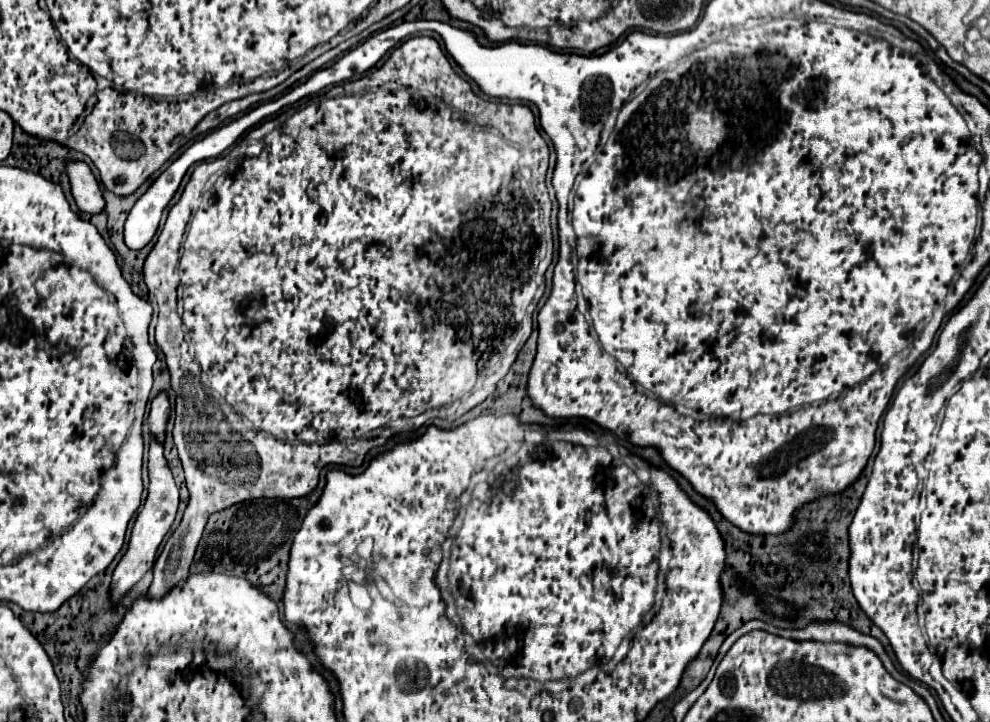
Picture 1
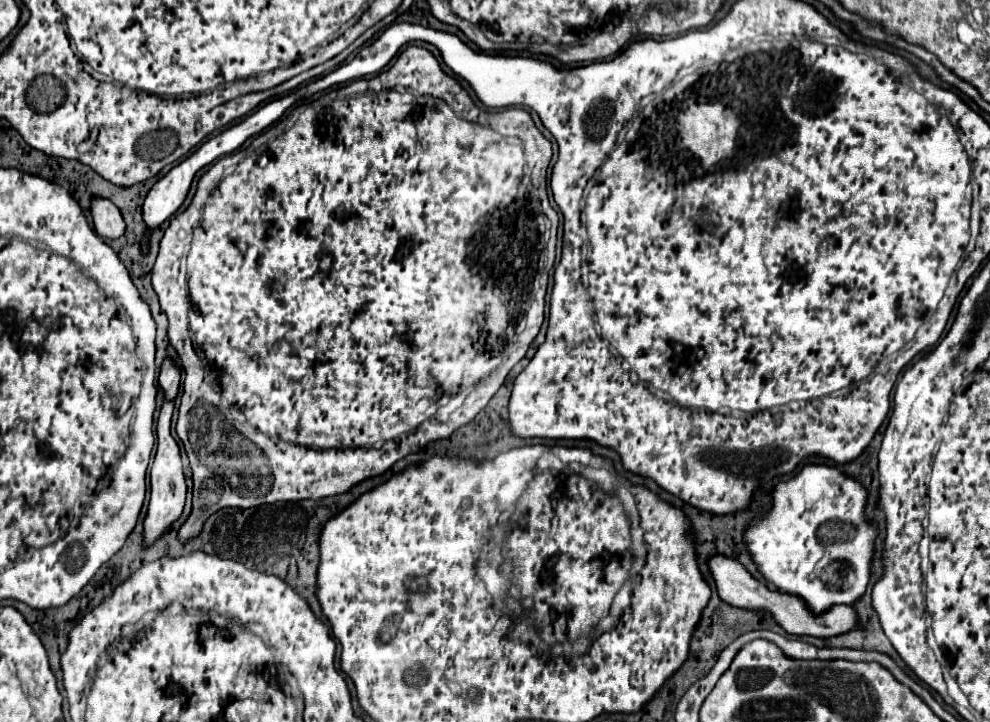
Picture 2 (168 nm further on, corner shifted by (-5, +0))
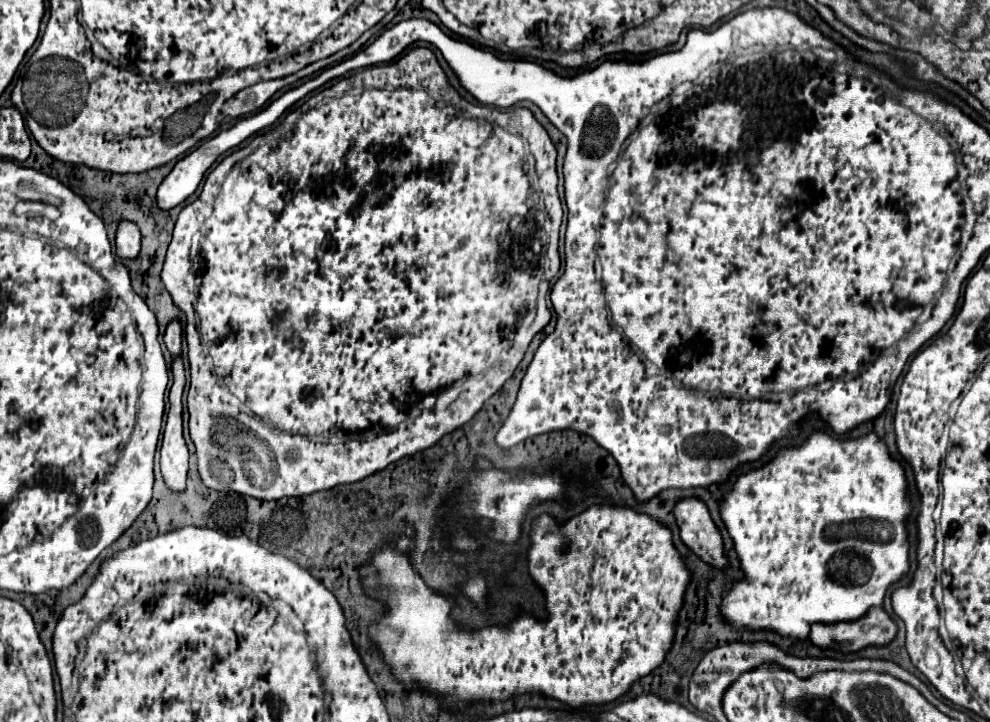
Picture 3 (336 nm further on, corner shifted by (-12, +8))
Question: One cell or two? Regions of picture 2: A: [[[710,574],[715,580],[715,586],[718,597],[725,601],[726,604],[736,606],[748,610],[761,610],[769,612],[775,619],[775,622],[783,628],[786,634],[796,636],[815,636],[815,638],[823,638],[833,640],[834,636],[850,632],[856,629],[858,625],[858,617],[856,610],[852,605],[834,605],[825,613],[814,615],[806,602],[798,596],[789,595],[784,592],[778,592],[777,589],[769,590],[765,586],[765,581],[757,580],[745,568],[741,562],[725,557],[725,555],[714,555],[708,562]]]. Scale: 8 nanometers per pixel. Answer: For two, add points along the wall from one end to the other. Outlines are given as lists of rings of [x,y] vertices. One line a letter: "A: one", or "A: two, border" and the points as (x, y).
A: one

